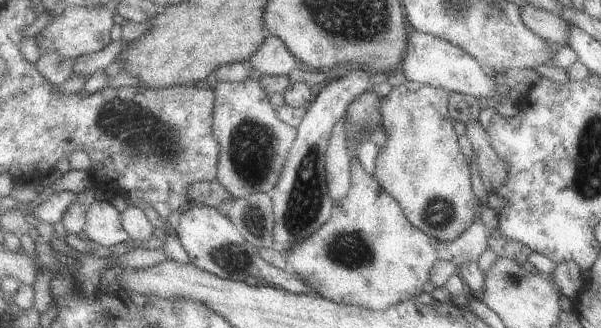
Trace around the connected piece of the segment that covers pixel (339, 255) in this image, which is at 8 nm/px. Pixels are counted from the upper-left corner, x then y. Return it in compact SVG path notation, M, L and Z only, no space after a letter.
M358 158L351 162L352 188L346 198L334 201L332 218L314 236L298 242L287 255L283 255L288 267L308 280L310 286L329 300L376 311L388 310L400 302L415 299L420 294L424 282L428 282L430 268L438 261L434 256L464 256L464 262L475 262L488 247L489 229L481 223L472 223L458 238L452 241L438 241L426 236L410 224L402 204L382 188L382 184L368 174L367 167Z

